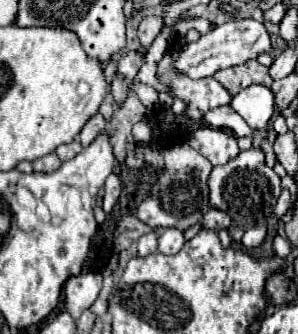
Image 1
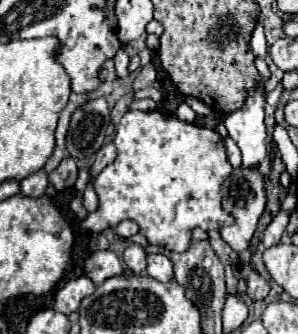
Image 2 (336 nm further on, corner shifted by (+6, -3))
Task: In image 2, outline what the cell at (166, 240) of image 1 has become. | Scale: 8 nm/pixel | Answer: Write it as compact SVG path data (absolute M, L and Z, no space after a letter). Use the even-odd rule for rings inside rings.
M150 253L148 255L148 267L146 273L158 281L170 281L172 277L172 263L162 253Z

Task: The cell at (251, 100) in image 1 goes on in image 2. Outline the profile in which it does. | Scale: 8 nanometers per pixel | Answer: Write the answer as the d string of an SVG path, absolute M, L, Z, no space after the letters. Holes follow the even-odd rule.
M256 85L246 91L244 105L230 113L224 121L230 137L242 151L242 165L256 167L266 155L266 125L264 125L266 89Z

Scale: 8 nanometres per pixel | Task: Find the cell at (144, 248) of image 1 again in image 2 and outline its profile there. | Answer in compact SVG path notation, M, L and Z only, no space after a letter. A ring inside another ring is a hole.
M130 243L130 245L124 249L122 259L124 259L124 263L128 265L128 269L132 269L136 275L144 273L144 269L146 269L146 251L144 251L144 247L140 247L140 245L136 245L136 243Z

